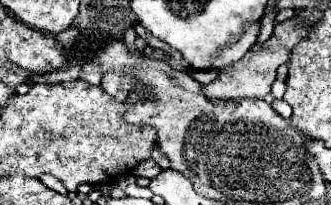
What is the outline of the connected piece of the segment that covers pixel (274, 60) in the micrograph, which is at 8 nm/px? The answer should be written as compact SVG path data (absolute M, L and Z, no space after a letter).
M298 19L276 23L276 29L266 43L262 43L262 45L254 43L240 61L220 69L218 77L212 83L204 85L202 93L208 97L216 97L216 99L264 99L270 93L270 87L276 79L276 69L282 63L286 63L292 47L304 37L306 37L306 27L302 27Z

